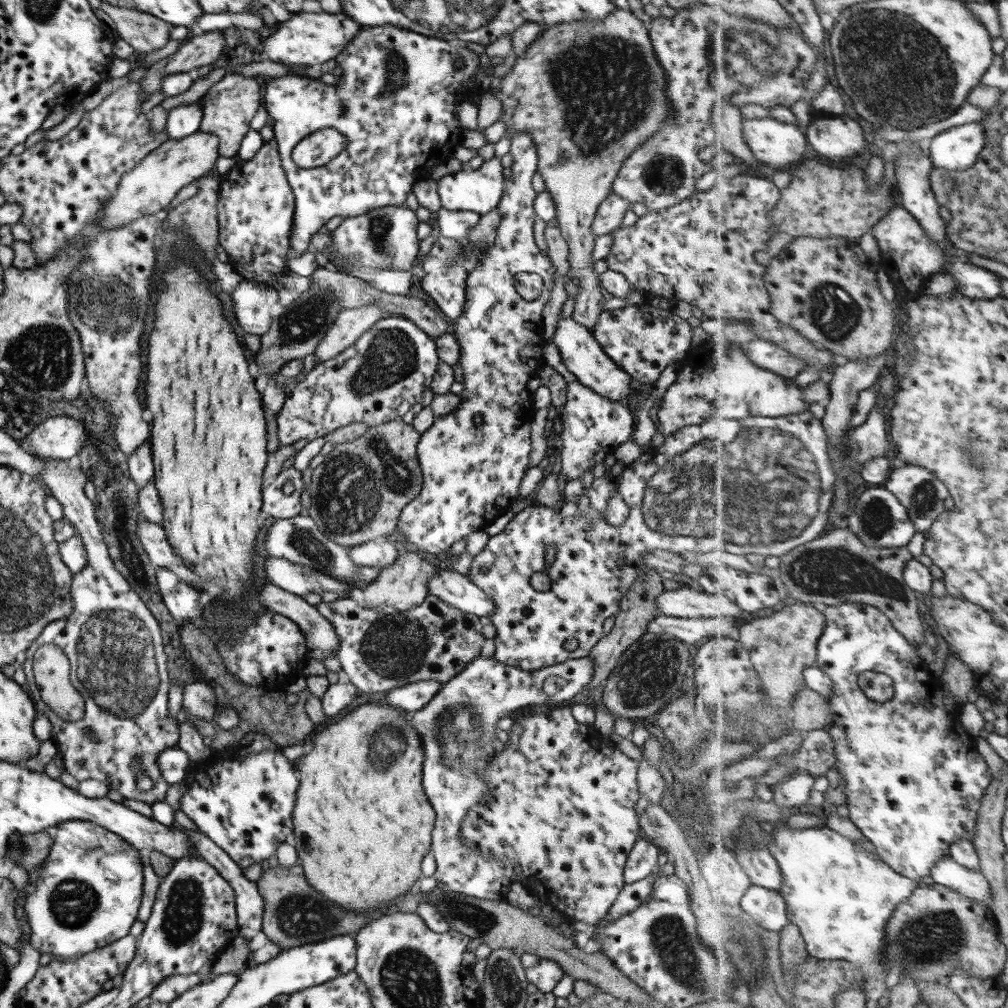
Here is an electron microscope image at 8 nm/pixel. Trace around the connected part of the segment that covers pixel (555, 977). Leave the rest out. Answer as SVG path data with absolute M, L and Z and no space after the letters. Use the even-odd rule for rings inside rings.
M522 953L520 963L527 982L534 984L541 992L552 992L555 984L563 976L567 976L555 961L541 958L533 953Z

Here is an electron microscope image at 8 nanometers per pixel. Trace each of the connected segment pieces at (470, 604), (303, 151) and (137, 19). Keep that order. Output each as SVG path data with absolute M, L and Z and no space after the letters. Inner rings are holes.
M440 566L439 573L427 582L429 595L437 595L441 601L459 607L463 612L475 616L489 616L495 610L495 603L485 591L477 588L466 575Z
M323 127L301 138L292 148L290 158L299 168L317 168L335 158L345 144L345 135L333 127Z
M101 2L99 8L111 18L123 41L133 50L146 54L167 44L169 31L174 27L151 14L135 9L115 7L105 2Z

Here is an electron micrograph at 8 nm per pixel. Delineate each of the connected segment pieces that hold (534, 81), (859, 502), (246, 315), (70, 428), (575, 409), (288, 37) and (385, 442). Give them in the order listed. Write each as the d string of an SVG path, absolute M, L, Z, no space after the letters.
M621 8L613 10L603 20L561 22L551 26L539 32L525 54L521 55L516 58L511 70L497 82L497 86L491 85L487 90L501 101L499 120L505 124L503 138L511 140L517 133L531 135L537 151L536 170L541 175L544 190L551 195L555 205L553 223L569 250L566 280L577 287L570 317L591 330L602 312L600 302L603 299L591 260L595 238L591 233L591 222L596 208L611 192L621 163L635 147L647 141L651 134L659 132L667 117L671 117L671 104L665 98L667 78L656 62L646 19L637 18Z
M885 486L861 490L855 502L850 504L850 514L845 524L862 538L864 544L873 547L892 549L903 547L917 534L917 527L909 516L909 509Z
M241 279L230 294L235 322L246 334L261 337L271 325L270 308L278 303L273 288L261 287Z
M55 416L44 419L20 443L39 458L67 461L79 454L85 437L87 432L81 420L73 420L71 416Z
M552 343L543 347L544 364L553 367L565 381L566 404L561 411L562 431L561 450L559 456L553 456L559 461L560 469L557 476L561 484L569 480L579 480L592 469L597 462L602 462L607 454L612 454L615 448L627 440L632 440L631 434L635 430L635 420L629 410L620 406L618 402L611 402L593 393L591 389L576 382L575 377L564 367L559 350Z
M319 11L317 13L292 13L284 22L277 22L275 31L263 39L261 51L267 58L281 65L306 66L321 65L328 60L335 59L345 48L345 45L359 33L360 26L353 22L347 14L341 12L329 14Z
M397 418L368 427L355 440L336 444L324 455L323 461L311 473L307 491L310 506L307 510L313 523L328 540L351 548L395 532L400 510L419 494L422 487L421 469L416 457L419 437L420 434L411 424L405 424Z

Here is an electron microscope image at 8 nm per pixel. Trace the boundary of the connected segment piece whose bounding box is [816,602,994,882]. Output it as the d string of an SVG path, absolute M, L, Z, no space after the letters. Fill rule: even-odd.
M856 602L843 603L837 606L824 606L824 612L827 616L827 626L823 636L818 644L818 662L816 666L827 673L833 681L835 681L835 696L829 698L831 703L831 721L825 726L825 731L833 735L836 743L836 756L838 760L835 764L837 771L846 781L845 796L847 799L847 808L849 809L850 820L859 827L859 830L865 834L866 838L876 846L876 852L893 870L899 871L899 874L906 878L911 878L917 882L919 877L929 877L931 869L935 869L935 865L939 864L939 859L943 855L950 853L951 845L959 838L973 840L975 833L978 832L978 817L982 809L984 796L991 784L994 782L989 766L985 764L983 756L981 756L978 748L978 742L973 734L965 728L961 722L961 702L955 700L955 694L947 692L942 686L942 678L934 677L929 666L919 658L915 644L911 643L906 635L901 634L891 619L879 609L879 607L861 604ZM872 670L887 674L893 680L894 695L885 702L875 702L871 698L865 696L865 692L859 688L857 678L861 672Z

